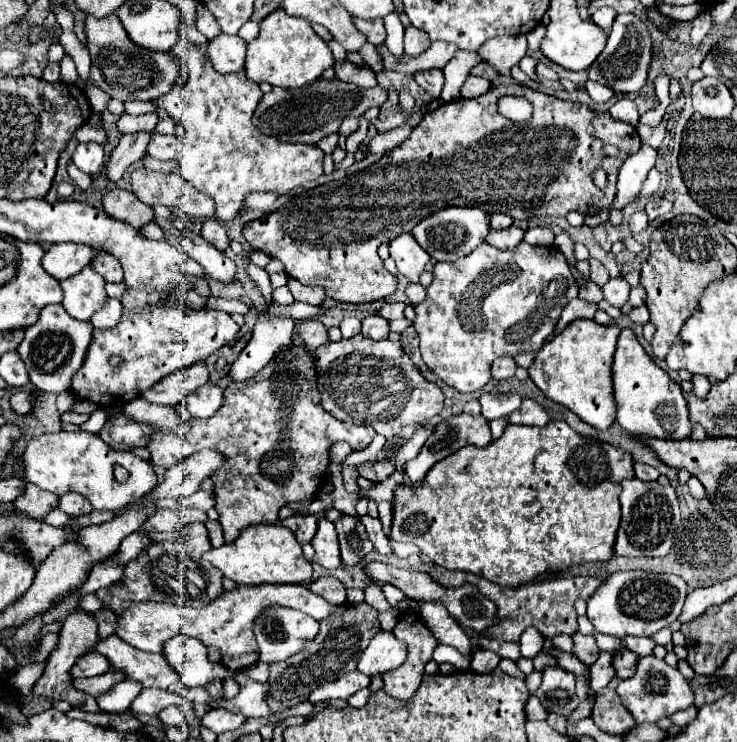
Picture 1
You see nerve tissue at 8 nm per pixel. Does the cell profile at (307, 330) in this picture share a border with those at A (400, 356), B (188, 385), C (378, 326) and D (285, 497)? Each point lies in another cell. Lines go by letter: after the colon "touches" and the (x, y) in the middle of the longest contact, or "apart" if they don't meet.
A: touches (320, 346)
B: apart
C: apart
D: touches (306, 347)

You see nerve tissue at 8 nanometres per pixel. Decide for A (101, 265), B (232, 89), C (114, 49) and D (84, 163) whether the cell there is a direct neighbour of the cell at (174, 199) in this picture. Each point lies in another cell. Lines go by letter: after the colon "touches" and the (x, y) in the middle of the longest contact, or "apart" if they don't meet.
A: apart
B: touches (199, 190)
C: apart
D: apart

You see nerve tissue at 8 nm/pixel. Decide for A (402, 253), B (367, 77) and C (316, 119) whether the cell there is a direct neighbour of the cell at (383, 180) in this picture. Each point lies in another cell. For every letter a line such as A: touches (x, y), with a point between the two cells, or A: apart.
A: touches (399, 234)
B: apart
C: apart

